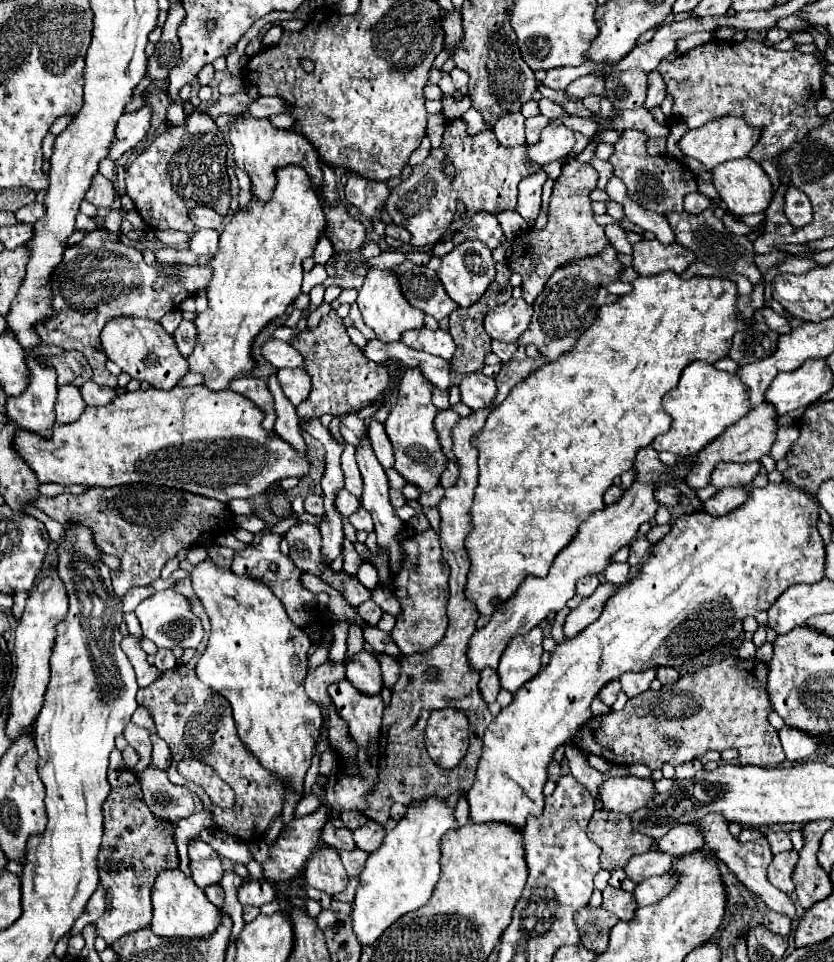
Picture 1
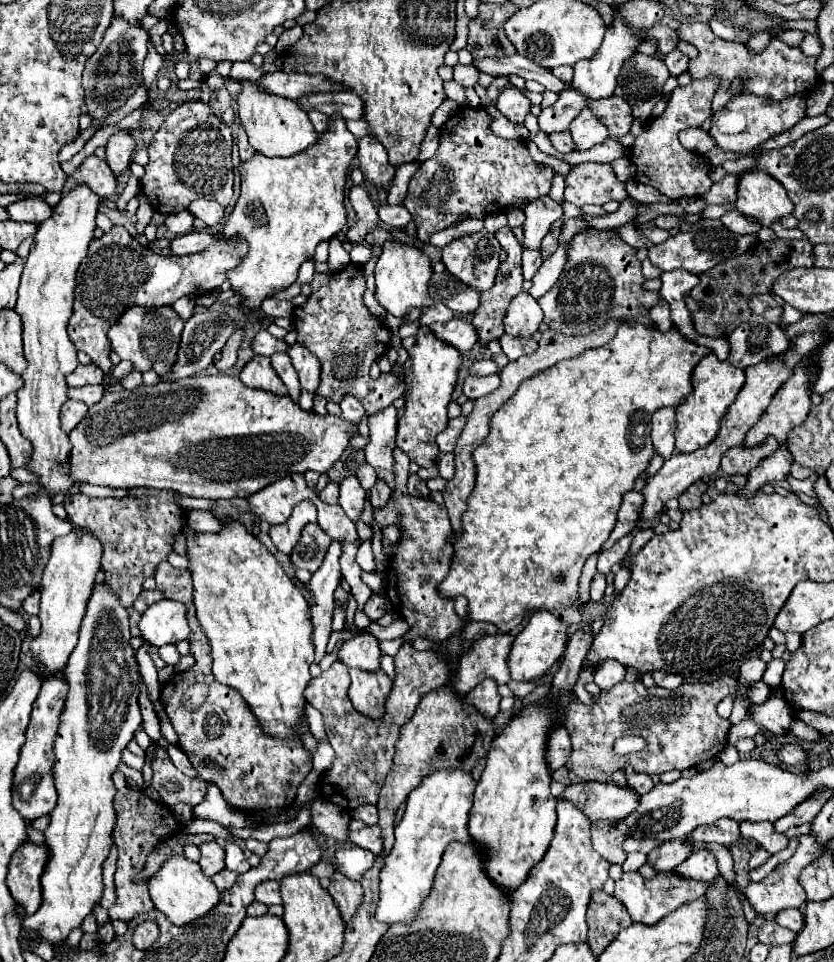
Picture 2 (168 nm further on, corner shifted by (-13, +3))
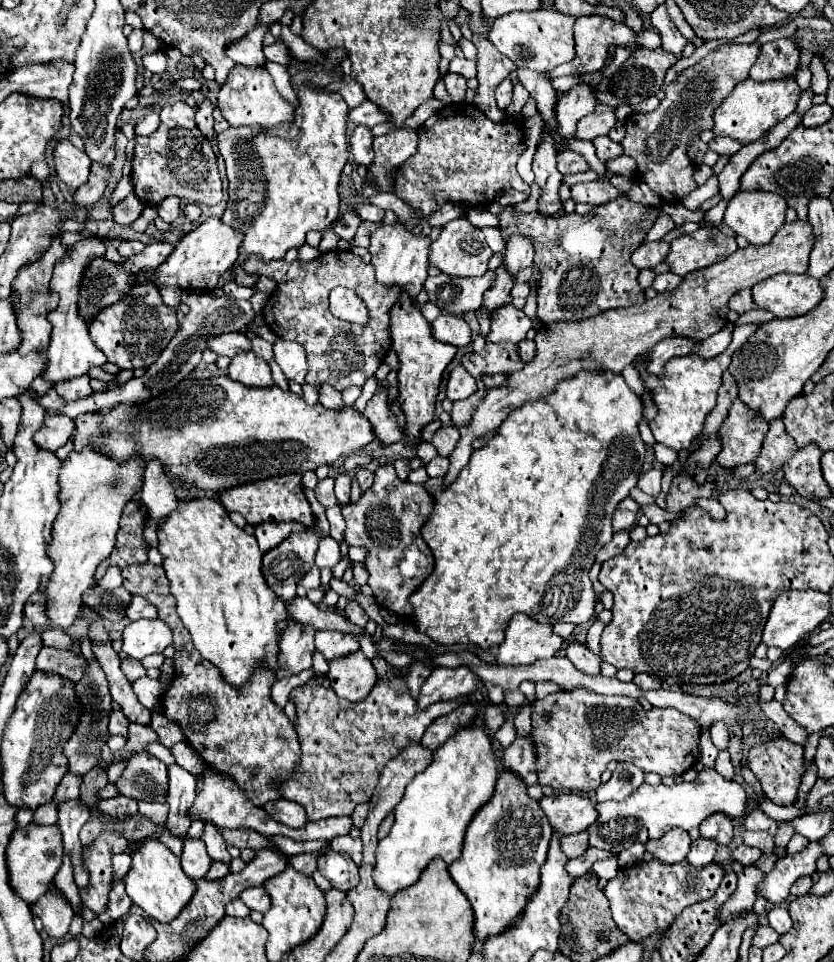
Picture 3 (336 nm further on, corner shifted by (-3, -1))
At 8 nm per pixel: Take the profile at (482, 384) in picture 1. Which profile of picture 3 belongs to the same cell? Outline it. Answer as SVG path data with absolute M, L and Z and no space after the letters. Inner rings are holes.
M457 365L451 373L449 373L449 383L447 383L447 397L451 401L459 401L459 399L467 399L469 395L473 395L477 391L477 381L467 373L467 369L463 365Z

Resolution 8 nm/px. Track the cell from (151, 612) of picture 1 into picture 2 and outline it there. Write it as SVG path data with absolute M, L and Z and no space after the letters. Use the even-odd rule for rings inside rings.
M169 599L155 603L141 615L139 631L141 631L141 637L153 647L179 643L187 639L191 631L185 617L185 605Z

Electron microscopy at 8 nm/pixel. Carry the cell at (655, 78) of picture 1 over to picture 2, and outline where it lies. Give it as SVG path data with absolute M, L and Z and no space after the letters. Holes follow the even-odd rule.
M677 47L665 57L665 65L669 67L669 73L671 75L681 75L683 71L687 71L687 65L689 65L689 57L683 55Z

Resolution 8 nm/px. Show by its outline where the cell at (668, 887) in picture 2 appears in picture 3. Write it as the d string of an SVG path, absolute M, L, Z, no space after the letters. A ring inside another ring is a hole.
M653 859L649 863L641 861L631 869L619 869L603 891L611 903L613 921L617 923L617 927L631 941L641 941L651 933L667 929L675 921L675 917L683 913L685 907L709 899L717 891L721 879L723 869L715 863L711 863L711 867L693 869L687 861L663 865Z

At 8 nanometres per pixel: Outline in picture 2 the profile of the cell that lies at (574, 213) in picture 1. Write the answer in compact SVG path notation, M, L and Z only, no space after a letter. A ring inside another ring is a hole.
M583 163L575 165L565 177L565 199L577 207L587 203L603 205L611 199L625 199L625 185L615 177L611 165Z

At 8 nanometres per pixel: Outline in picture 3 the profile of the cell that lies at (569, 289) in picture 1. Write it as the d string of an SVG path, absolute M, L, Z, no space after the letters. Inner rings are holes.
M623 195L611 203L595 207L589 215L565 213L561 219L543 219L537 213L515 215L515 207L509 205L499 215L499 227L503 237L507 239L513 233L529 235L535 243L535 265L541 269L539 281L539 299L537 299L537 315L543 323L559 323L559 321L581 321L587 317L595 317L607 309L615 307L633 307L645 301L645 293L637 283L639 269L631 263L631 253L645 241L645 233L651 229L657 217L655 207L645 207L639 203L627 201Z

